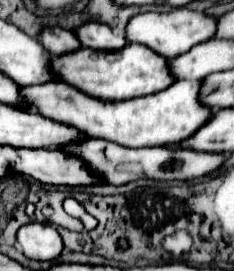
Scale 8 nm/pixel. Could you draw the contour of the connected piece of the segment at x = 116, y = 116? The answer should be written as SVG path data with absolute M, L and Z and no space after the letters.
M61 81L21 87L21 93L25 93L25 101L29 101L29 105L25 105L25 111L37 111L43 113L43 117L53 117L53 121L65 121L65 125L73 125L73 129L89 133L91 139L107 139L117 145L129 145L129 147L141 147L141 145L157 147L183 141L209 121L213 109L207 109L197 101L199 85L201 81L175 81L173 85L169 85L159 93L125 101L93 99Z

